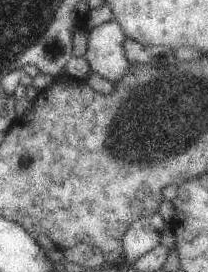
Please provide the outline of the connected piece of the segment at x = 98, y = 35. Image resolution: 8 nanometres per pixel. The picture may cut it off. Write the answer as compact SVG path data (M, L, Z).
M114 20L103 22L87 30L86 52L83 57L90 71L112 84L118 83L130 69L122 43L126 35Z

